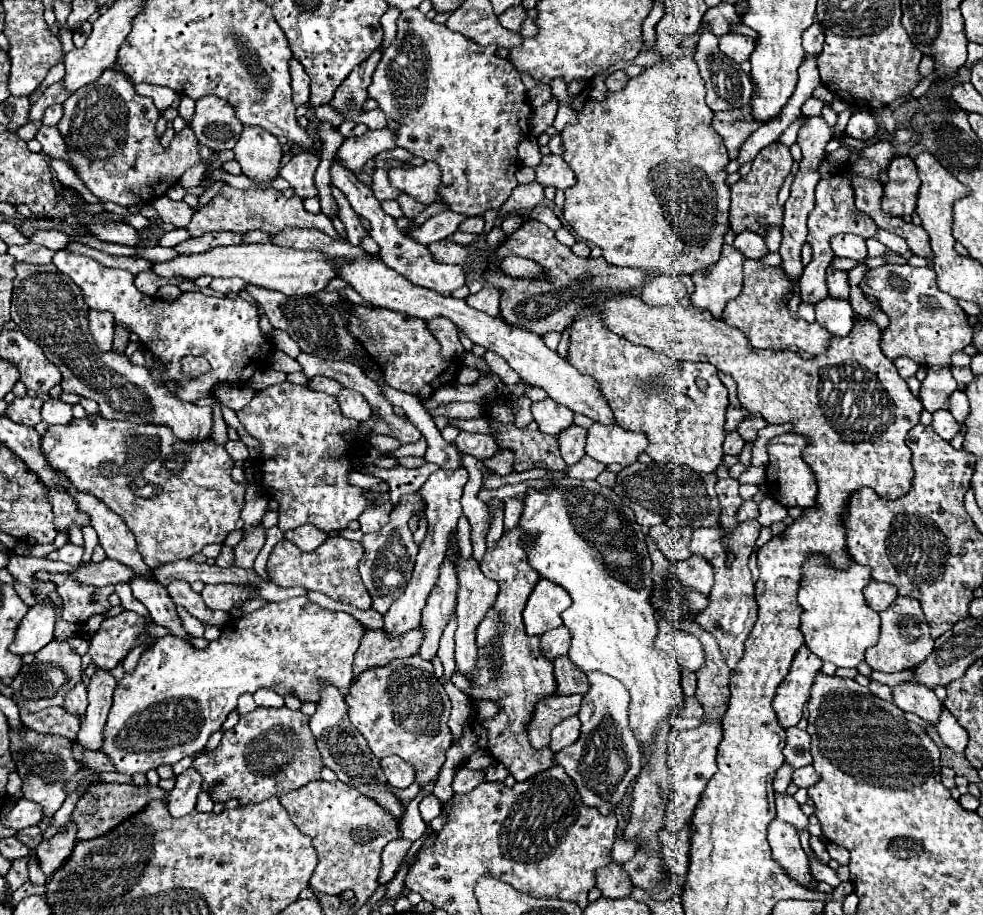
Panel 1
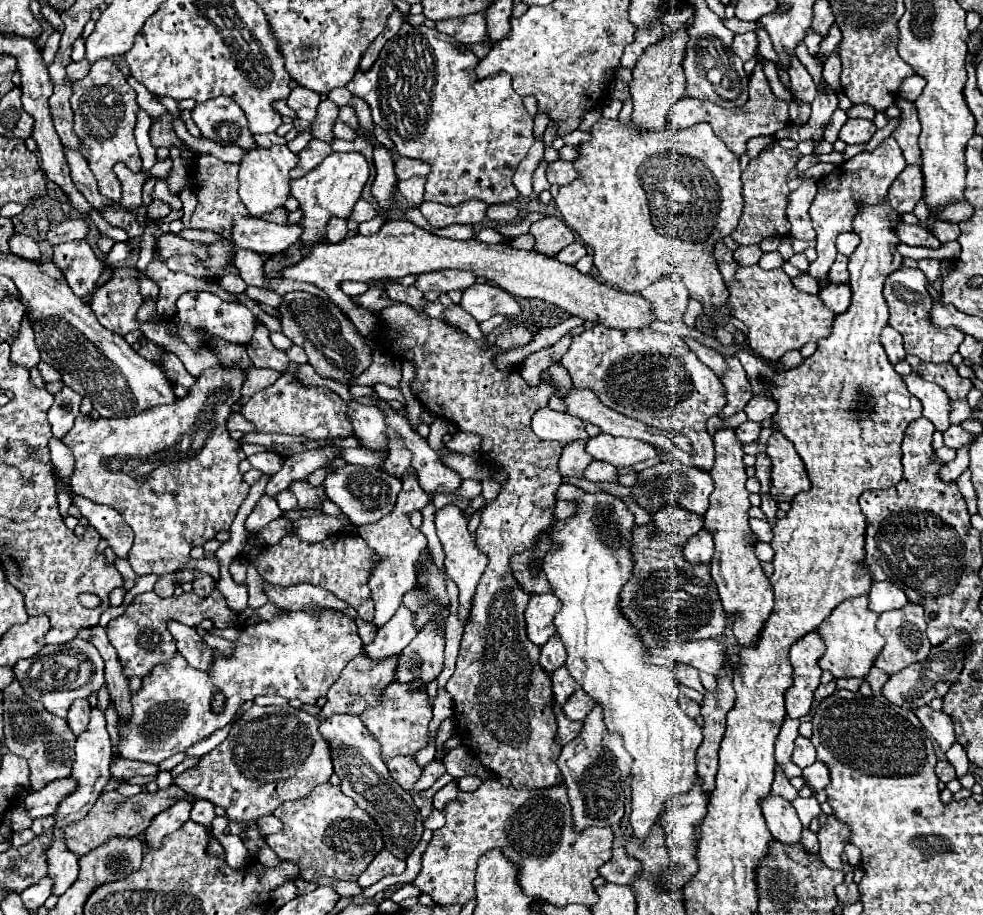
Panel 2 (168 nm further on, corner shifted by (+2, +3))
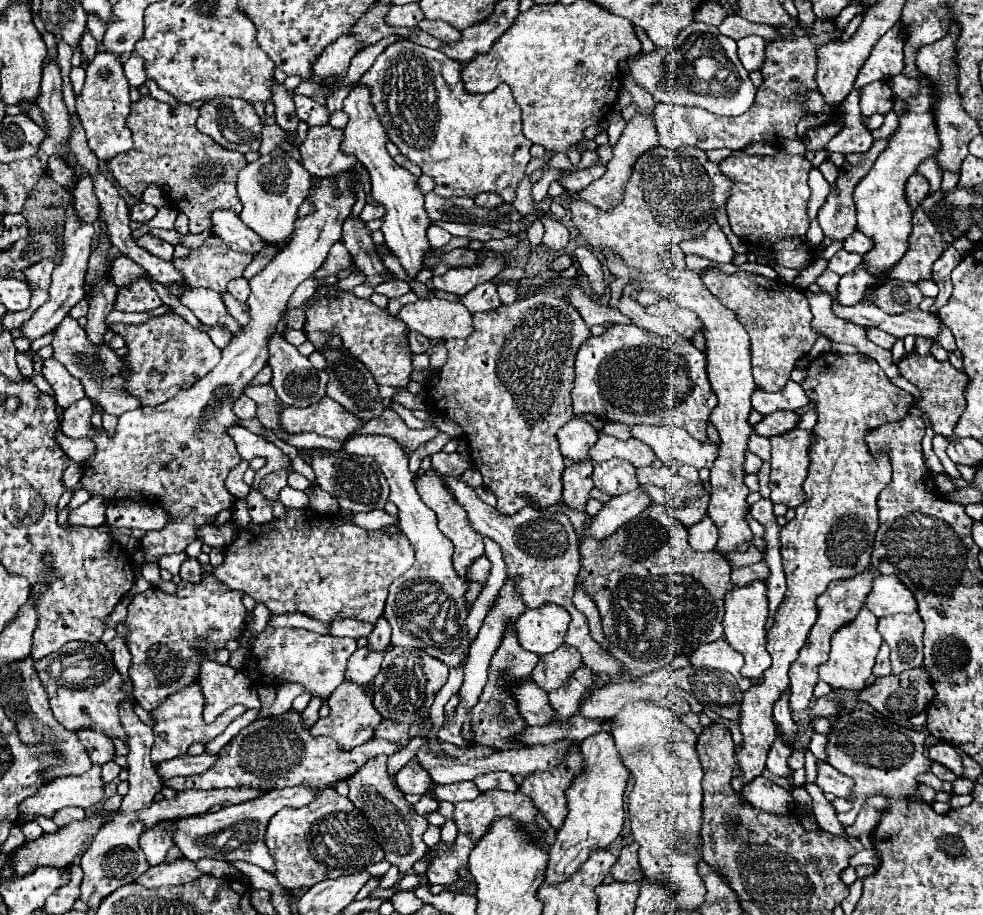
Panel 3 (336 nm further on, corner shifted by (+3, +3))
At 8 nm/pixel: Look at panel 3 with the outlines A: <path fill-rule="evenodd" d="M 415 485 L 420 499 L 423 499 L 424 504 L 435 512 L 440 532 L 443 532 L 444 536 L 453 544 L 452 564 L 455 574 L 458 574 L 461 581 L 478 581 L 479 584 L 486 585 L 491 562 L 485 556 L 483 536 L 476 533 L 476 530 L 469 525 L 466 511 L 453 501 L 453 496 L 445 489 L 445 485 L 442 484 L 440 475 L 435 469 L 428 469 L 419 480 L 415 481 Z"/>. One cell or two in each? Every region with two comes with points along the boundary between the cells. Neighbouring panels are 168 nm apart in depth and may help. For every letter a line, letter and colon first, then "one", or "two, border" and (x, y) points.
A: two, border (484, 555), (468, 569), (466, 574), (468, 580)

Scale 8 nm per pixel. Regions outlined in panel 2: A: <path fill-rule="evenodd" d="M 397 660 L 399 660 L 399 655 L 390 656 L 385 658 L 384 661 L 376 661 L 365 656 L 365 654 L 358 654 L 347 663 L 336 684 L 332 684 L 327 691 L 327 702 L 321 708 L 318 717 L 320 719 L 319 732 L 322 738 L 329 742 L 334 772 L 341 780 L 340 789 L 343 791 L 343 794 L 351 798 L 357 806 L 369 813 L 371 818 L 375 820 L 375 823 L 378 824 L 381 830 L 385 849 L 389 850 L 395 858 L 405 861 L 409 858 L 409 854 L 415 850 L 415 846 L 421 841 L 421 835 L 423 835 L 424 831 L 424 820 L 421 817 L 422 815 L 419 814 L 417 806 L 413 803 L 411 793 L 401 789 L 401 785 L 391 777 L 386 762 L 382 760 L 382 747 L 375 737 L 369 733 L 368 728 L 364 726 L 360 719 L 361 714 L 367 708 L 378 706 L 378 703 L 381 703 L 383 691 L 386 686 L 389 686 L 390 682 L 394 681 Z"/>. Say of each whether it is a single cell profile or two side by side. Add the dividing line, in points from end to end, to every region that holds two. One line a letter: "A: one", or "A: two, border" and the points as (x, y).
A: two, border (359, 717), (348, 713), (337, 713), (320, 719)

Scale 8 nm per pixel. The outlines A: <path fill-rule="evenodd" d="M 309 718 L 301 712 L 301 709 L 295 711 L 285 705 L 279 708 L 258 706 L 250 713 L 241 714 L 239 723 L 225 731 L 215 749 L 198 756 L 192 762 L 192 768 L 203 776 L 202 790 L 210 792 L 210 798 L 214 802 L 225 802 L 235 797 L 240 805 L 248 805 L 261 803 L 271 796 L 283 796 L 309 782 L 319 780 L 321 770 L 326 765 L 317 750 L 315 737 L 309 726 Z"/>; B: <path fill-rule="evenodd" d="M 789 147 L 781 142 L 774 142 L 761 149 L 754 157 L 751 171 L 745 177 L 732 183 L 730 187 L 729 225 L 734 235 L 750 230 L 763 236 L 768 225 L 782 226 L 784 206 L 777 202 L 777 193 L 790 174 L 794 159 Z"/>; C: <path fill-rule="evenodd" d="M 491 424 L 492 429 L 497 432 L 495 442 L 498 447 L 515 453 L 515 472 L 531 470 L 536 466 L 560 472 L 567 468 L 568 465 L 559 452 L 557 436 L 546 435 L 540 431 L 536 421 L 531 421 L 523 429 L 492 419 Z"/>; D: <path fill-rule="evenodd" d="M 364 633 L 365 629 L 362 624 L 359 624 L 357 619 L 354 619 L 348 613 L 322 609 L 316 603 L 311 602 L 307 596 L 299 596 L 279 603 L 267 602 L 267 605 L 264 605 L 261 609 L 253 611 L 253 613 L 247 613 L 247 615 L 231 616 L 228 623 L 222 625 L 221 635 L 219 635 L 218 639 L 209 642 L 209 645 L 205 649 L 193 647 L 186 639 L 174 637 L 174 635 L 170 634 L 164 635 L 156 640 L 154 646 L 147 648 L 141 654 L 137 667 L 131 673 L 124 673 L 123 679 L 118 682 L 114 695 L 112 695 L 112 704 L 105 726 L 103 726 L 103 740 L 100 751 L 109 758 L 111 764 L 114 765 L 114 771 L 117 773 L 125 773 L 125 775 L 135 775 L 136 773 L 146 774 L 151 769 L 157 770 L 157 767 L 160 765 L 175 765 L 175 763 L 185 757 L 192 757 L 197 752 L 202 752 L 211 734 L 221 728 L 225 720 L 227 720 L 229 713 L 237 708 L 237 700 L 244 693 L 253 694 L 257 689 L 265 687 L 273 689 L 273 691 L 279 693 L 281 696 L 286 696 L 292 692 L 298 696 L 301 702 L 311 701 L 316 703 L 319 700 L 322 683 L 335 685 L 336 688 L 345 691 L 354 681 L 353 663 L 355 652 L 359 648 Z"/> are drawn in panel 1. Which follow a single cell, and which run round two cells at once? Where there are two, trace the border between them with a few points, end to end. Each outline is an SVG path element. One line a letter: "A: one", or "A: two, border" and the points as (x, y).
A: one
B: one
C: one
D: one

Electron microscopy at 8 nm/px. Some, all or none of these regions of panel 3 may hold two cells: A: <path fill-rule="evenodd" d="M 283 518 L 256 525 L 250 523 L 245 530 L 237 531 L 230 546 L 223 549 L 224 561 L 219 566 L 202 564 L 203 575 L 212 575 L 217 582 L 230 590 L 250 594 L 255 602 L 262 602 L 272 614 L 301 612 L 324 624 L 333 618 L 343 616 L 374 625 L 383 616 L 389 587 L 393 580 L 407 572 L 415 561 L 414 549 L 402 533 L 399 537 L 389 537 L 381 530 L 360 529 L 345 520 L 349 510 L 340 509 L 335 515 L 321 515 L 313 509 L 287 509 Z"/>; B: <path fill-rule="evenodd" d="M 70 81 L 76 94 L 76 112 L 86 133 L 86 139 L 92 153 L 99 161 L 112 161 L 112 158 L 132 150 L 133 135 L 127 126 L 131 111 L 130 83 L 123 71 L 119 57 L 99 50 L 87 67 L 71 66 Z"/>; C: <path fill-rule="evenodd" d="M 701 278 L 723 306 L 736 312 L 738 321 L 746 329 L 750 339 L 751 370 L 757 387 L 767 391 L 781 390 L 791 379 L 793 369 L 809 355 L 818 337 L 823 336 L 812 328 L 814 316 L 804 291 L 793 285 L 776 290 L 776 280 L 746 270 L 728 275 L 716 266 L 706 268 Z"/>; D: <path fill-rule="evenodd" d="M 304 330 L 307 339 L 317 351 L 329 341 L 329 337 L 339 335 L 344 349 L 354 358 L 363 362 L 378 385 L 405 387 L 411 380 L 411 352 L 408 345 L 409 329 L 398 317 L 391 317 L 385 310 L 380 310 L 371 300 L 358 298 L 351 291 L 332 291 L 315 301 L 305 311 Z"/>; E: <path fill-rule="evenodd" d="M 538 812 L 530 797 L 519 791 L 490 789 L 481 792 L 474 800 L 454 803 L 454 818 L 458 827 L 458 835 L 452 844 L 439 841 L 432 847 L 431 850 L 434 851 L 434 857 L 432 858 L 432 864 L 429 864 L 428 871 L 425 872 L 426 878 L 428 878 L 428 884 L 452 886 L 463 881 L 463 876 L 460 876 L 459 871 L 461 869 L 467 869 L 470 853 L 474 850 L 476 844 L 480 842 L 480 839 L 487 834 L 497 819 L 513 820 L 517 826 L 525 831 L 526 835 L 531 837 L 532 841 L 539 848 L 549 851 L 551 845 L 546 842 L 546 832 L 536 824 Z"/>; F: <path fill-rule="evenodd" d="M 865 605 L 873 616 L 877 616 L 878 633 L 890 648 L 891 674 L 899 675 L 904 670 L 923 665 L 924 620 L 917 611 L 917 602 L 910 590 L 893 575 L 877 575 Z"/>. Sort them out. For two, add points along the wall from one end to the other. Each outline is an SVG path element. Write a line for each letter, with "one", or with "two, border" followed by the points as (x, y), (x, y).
A: one
B: two, border (85, 67), (83, 84), (81, 90), (76, 95)
C: one
D: one
E: one
F: two, border (916, 611), (892, 613), (878, 618)

